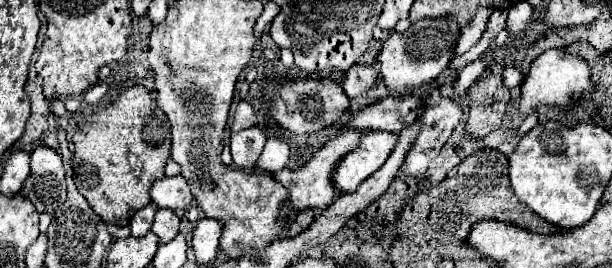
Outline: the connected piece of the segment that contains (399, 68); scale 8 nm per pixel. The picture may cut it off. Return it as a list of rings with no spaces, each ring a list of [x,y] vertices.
[[[424,18],[412,24],[410,30],[406,32],[392,32],[382,50],[376,54],[376,62],[380,64],[380,76],[386,84],[386,88],[396,94],[410,94],[414,90],[418,90],[424,82],[434,80],[442,70],[446,70],[448,62],[454,56],[454,46],[456,46],[456,38],[460,34],[460,28],[456,26],[456,22],[450,18]]]

